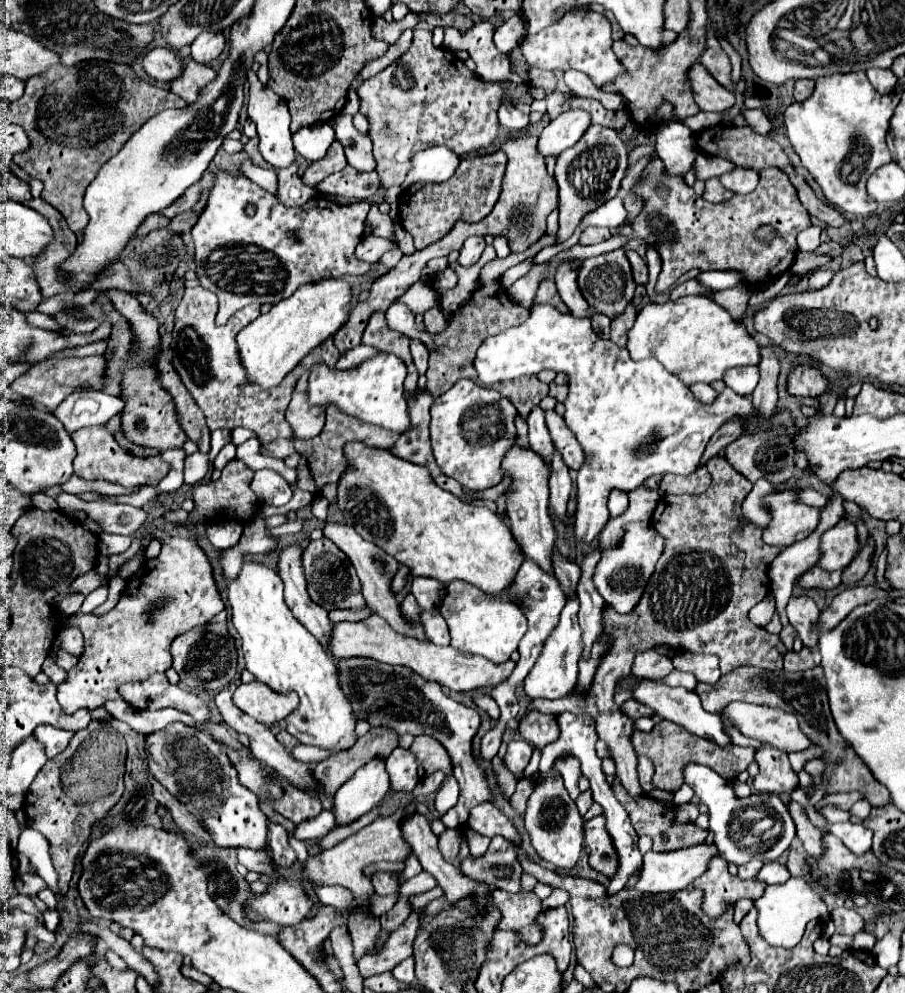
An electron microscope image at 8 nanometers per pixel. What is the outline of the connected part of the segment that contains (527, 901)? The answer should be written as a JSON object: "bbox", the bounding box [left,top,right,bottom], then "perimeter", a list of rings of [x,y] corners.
{"bbox":[493,891,543,943],"perimeter":[[[493,891],[495,905],[501,911],[501,921],[497,929],[515,929],[521,933],[525,943],[539,943],[541,931],[533,925],[535,917],[543,911],[541,899],[533,891],[521,891],[517,895],[509,895],[505,891]]]}

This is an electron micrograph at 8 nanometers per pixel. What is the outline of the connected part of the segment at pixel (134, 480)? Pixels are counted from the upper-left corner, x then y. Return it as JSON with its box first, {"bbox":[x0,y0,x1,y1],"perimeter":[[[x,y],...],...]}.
{"bbox":[71,425,169,487],"perimeter":[[[101,425],[101,427],[87,427],[77,433],[71,433],[71,439],[77,447],[77,457],[73,461],[75,473],[83,479],[105,479],[111,483],[119,483],[123,487],[133,487],[133,485],[145,485],[151,479],[157,479],[157,483],[169,473],[169,465],[159,457],[135,457],[127,451],[123,451],[113,435]]]}

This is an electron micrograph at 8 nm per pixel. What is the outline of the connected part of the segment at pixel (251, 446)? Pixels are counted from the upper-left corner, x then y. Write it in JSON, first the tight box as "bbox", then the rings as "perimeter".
{"bbox":[237,437,296,486],"perimeter":[[[251,437],[245,443],[237,445],[237,459],[241,459],[253,471],[257,471],[257,469],[273,469],[273,471],[277,471],[279,475],[282,475],[290,485],[295,486],[296,484],[296,469],[287,467],[281,459],[261,455],[259,441],[255,437]]]}

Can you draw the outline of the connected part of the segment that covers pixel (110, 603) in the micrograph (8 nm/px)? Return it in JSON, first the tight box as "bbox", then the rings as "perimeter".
{"bbox":[93,577,125,613],"perimeter":[[[111,577],[111,581],[109,581],[109,597],[107,597],[107,601],[105,601],[103,605],[99,605],[93,613],[107,613],[109,609],[113,609],[115,603],[119,601],[123,589],[125,589],[125,579],[121,579],[121,577]]]}

